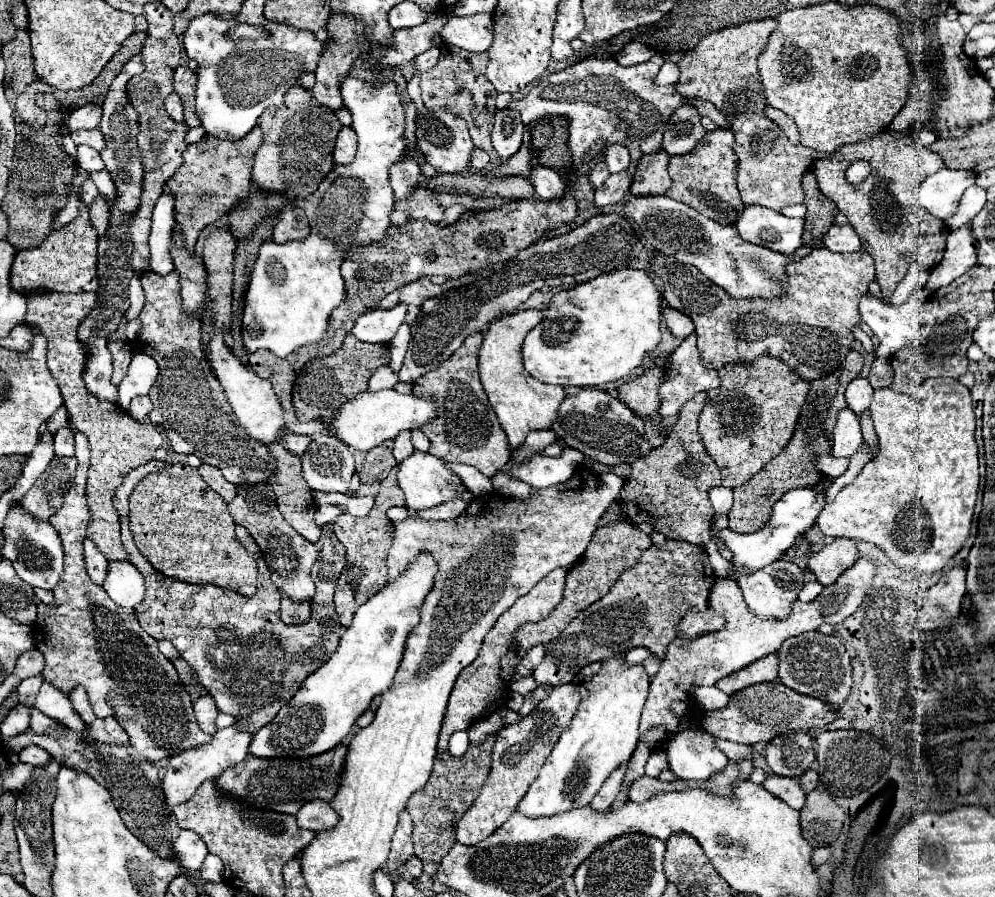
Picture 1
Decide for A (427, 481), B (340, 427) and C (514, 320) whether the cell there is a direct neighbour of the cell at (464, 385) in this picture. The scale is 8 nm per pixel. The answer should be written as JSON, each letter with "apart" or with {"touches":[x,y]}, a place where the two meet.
{"A":{"touches":[437,457]},"B":{"touches":[435,404]},"C":{"touches":[486,394]}}

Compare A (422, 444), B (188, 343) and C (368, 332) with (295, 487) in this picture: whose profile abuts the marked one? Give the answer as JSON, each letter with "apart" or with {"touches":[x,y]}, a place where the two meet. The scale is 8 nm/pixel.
{"A":"apart","B":{"touches":[273,460]},"C":"apart"}

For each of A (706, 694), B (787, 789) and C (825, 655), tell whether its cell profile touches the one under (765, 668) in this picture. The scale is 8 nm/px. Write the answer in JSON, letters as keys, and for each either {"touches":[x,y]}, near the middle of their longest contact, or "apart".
{"A":{"touches":[722,690]},"B":"apart","C":{"touches":[777,666]}}

